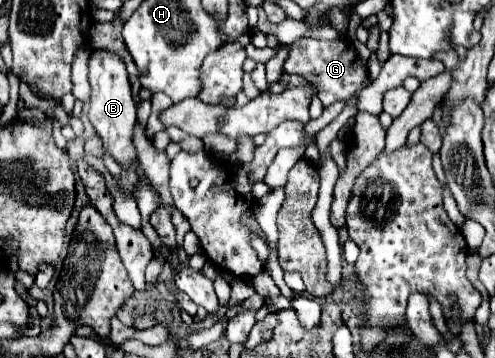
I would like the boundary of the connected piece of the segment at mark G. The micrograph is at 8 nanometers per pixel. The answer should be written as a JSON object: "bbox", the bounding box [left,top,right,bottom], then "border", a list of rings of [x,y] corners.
{"bbox":[284,38,368,106],"border":[[[334,38],[332,42],[296,40],[288,46],[288,50],[290,52],[284,62],[284,70],[290,74],[300,74],[310,84],[314,84],[324,106],[330,106],[336,100],[348,100],[354,92],[368,86],[368,62],[362,62],[354,44],[348,38]]]}

